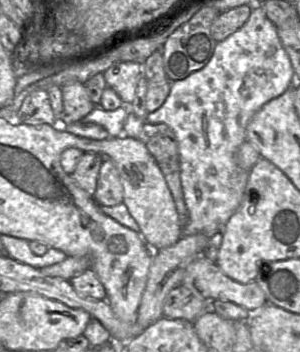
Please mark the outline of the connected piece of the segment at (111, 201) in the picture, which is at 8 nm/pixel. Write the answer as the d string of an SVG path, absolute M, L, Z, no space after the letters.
M111 159L103 161L100 167L93 198L99 206L115 206L123 202L123 186Z

